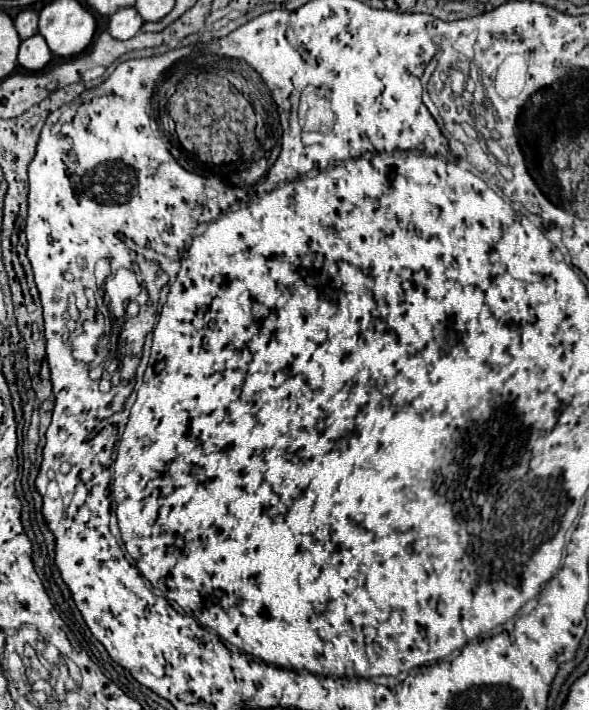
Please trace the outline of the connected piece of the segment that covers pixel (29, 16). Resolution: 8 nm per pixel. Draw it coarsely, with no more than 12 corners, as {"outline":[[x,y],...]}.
{"outline":[[23,10],[15,18],[21,40],[37,34],[37,12]]}

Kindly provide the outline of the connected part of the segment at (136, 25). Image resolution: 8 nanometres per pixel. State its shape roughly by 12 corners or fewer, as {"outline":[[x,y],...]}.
{"outline":[[123,8],[109,18],[109,34],[133,38],[143,26],[135,8]]}

